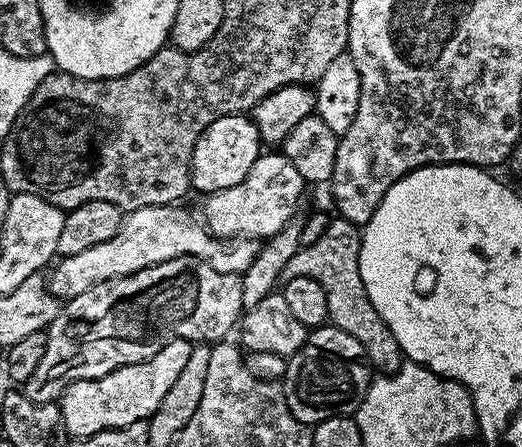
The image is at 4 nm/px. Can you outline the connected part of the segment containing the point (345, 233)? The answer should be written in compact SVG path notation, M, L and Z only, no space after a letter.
M342 218L332 219L325 234L317 242L311 246L300 247L299 252L289 258L289 262L283 267L283 276L287 280L298 276L313 278L313 282L317 282L317 286L325 290L325 302L329 302L327 315L330 323L345 330L345 334L353 334L353 338L361 342L367 361L376 373L393 373L402 366L405 357L397 338L393 338L393 330L385 326L381 314L377 314L373 302L369 302L365 282L361 282L360 239L361 232L356 224Z

